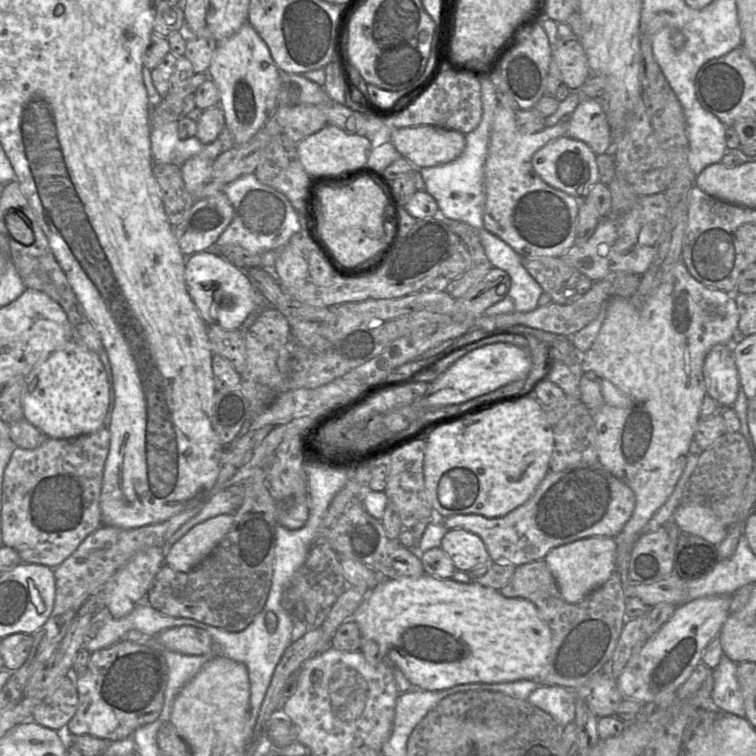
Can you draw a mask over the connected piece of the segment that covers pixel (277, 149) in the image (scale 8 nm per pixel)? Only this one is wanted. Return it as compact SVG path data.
M273 115L248 142L235 145L214 159L211 179L201 192L194 196L195 200L223 193L229 183L250 173L254 173L262 184L274 188L287 197L295 209L303 229L305 224L304 196L309 175L298 158L297 144L283 132Z

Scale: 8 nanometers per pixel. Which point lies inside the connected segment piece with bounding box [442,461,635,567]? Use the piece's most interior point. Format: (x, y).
(585, 500)

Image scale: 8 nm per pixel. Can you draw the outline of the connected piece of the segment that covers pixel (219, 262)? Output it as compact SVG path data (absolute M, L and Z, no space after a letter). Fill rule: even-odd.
M203 251L187 256L185 281L192 301L206 324L216 324L226 330L239 329L248 315L255 311L253 285L249 277L219 253Z

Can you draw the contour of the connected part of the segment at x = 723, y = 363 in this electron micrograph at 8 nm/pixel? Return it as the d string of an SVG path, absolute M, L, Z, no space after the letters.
M730 341L729 344L717 344L708 351L703 377L707 394L719 407L732 407L740 390L740 380Z

